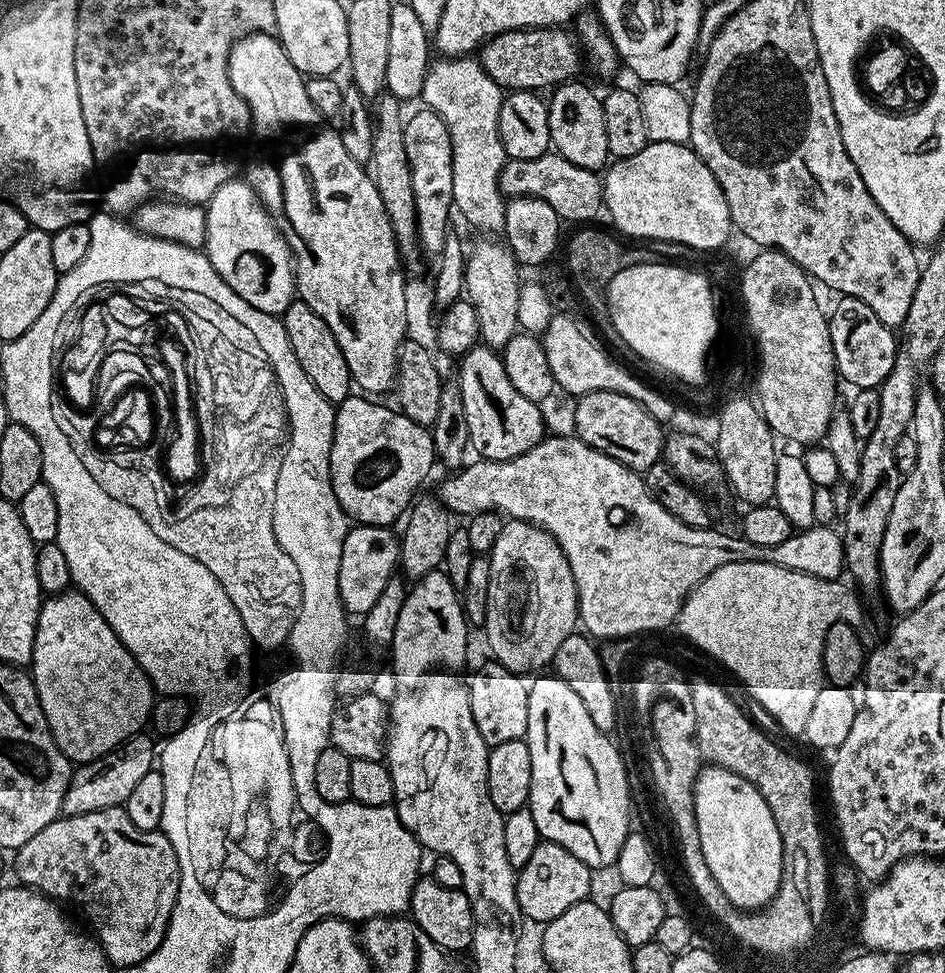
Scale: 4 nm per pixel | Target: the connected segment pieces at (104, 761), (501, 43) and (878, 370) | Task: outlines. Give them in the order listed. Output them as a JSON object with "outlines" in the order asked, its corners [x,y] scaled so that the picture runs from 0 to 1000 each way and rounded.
{"outlines":[[[[145,754],[132,761],[130,765],[120,769],[112,776],[102,781],[88,782],[77,792],[72,811],[68,817],[68,839],[81,839],[83,837],[95,837],[104,832],[130,828],[138,820],[142,808],[156,794],[162,792],[167,781],[166,766],[161,766],[160,755]]],[[[550,29],[548,32],[533,32],[512,42],[506,51],[507,66],[514,76],[534,94],[572,94],[571,90],[588,89],[589,86],[604,83],[616,66],[616,53],[608,38],[600,30],[587,29]]],[[[889,304],[886,312],[881,314],[876,325],[876,338],[878,351],[885,369],[885,380],[890,392],[903,395],[903,400],[911,399],[930,400],[937,388],[946,380],[950,345],[945,338],[939,337],[906,304]]]]}

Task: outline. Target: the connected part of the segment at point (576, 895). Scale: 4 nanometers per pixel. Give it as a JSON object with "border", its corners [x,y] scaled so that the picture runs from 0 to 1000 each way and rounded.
{"border":[[[572,862],[571,868],[561,878],[557,890],[548,893],[546,898],[546,919],[548,931],[556,942],[568,946],[571,952],[581,946],[590,943],[590,939],[599,939],[603,931],[623,924],[626,913],[628,893],[621,892],[603,874],[590,869],[586,865]]]}

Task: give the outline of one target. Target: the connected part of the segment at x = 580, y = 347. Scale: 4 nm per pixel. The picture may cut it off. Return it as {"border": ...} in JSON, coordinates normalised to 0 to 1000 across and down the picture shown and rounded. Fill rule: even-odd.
{"border":[[[585,324],[580,331],[580,337],[574,343],[574,353],[578,362],[578,372],[582,372],[582,380],[588,390],[589,400],[598,399],[606,403],[606,408],[619,407],[622,403],[633,401],[646,401],[654,405],[662,405],[671,409],[675,414],[699,434],[710,433],[714,429],[717,419],[711,416],[707,407],[702,407],[694,399],[680,395],[669,382],[663,382],[652,370],[647,370],[607,330],[601,325]]]}

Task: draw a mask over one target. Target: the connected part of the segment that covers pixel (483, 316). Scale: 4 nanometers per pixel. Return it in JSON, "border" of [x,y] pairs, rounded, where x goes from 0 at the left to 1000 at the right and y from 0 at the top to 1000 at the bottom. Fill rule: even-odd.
{"border":[[[512,245],[509,251],[502,252],[494,260],[491,269],[491,298],[493,307],[499,311],[504,320],[504,326],[508,332],[508,349],[513,358],[532,360],[535,351],[540,351],[540,347],[548,340],[546,279],[548,279],[548,272],[544,261],[537,250],[528,246]]]}

